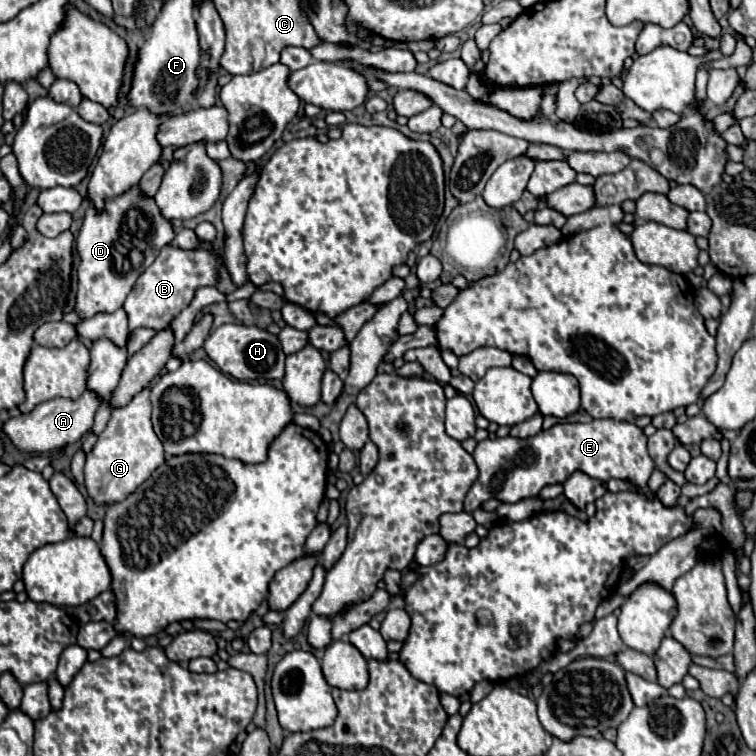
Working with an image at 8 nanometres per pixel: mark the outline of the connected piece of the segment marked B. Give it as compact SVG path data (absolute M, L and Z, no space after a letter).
M169 245L163 247L155 263L145 269L145 273L137 279L133 291L125 299L123 309L129 317L129 329L135 331L139 327L145 327L159 331L167 327L173 321L173 317L179 315L181 309L185 309L191 303L195 289L205 285L217 285L217 263L209 251L183 251Z

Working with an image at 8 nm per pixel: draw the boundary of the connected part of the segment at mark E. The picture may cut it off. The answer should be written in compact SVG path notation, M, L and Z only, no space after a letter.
M615 419L557 423L529 439L517 439L511 435L485 439L477 443L473 459L479 467L479 477L465 497L467 513L473 513L491 497L507 503L535 497L545 485L563 483L577 469L601 481L627 479L641 489L645 489L649 475L655 469L655 463L647 453L647 437L643 429L635 423L621 423Z

